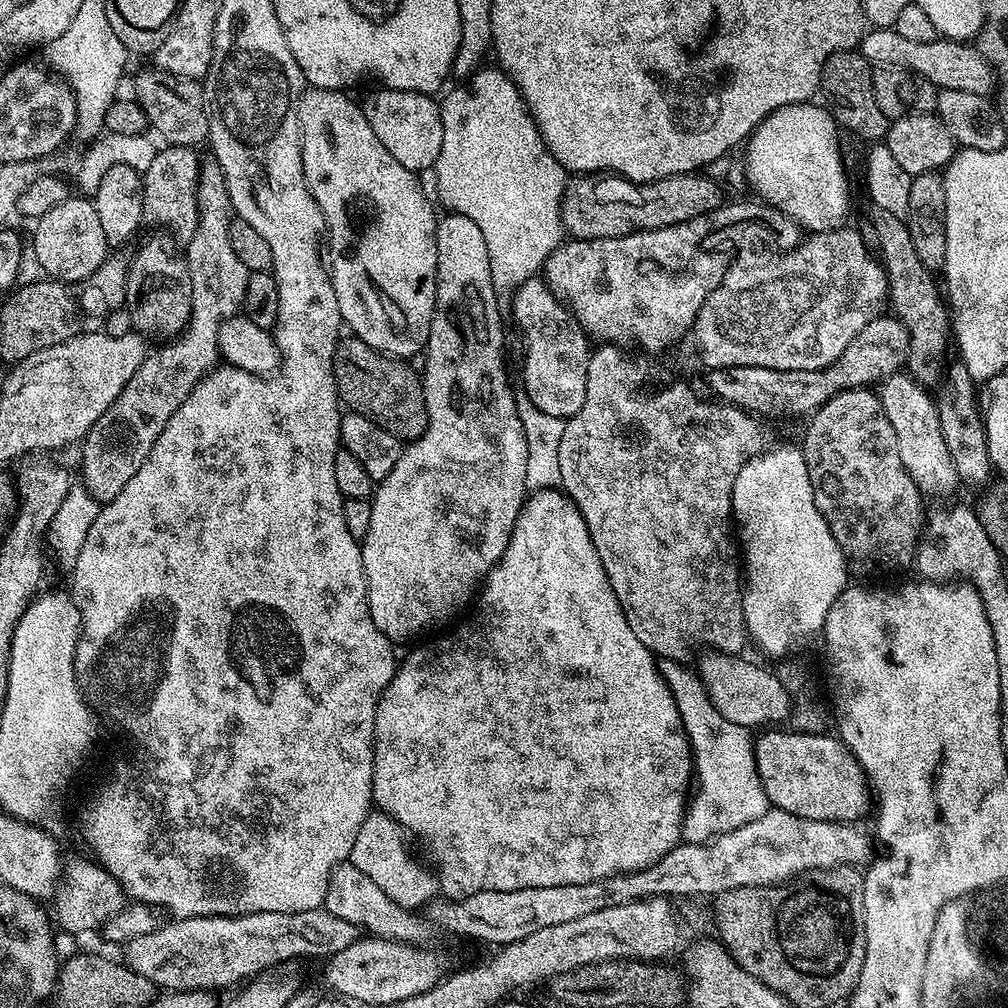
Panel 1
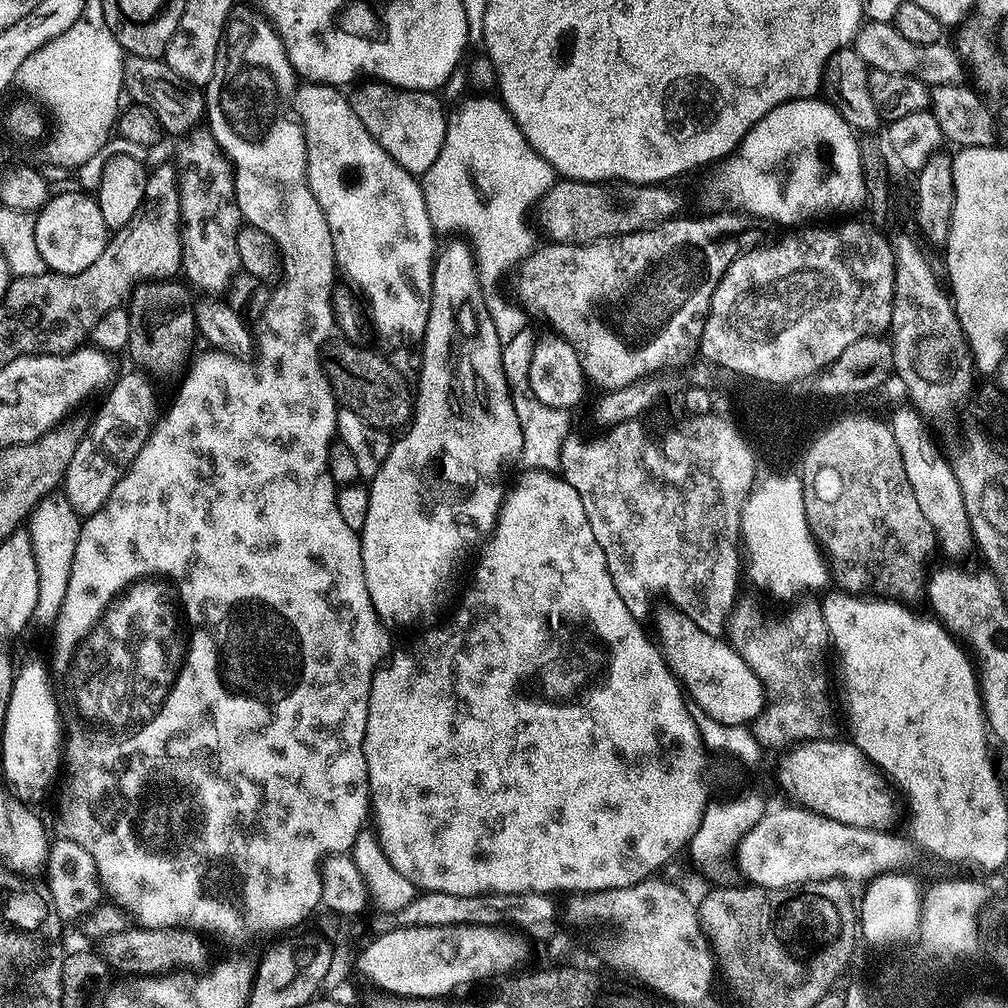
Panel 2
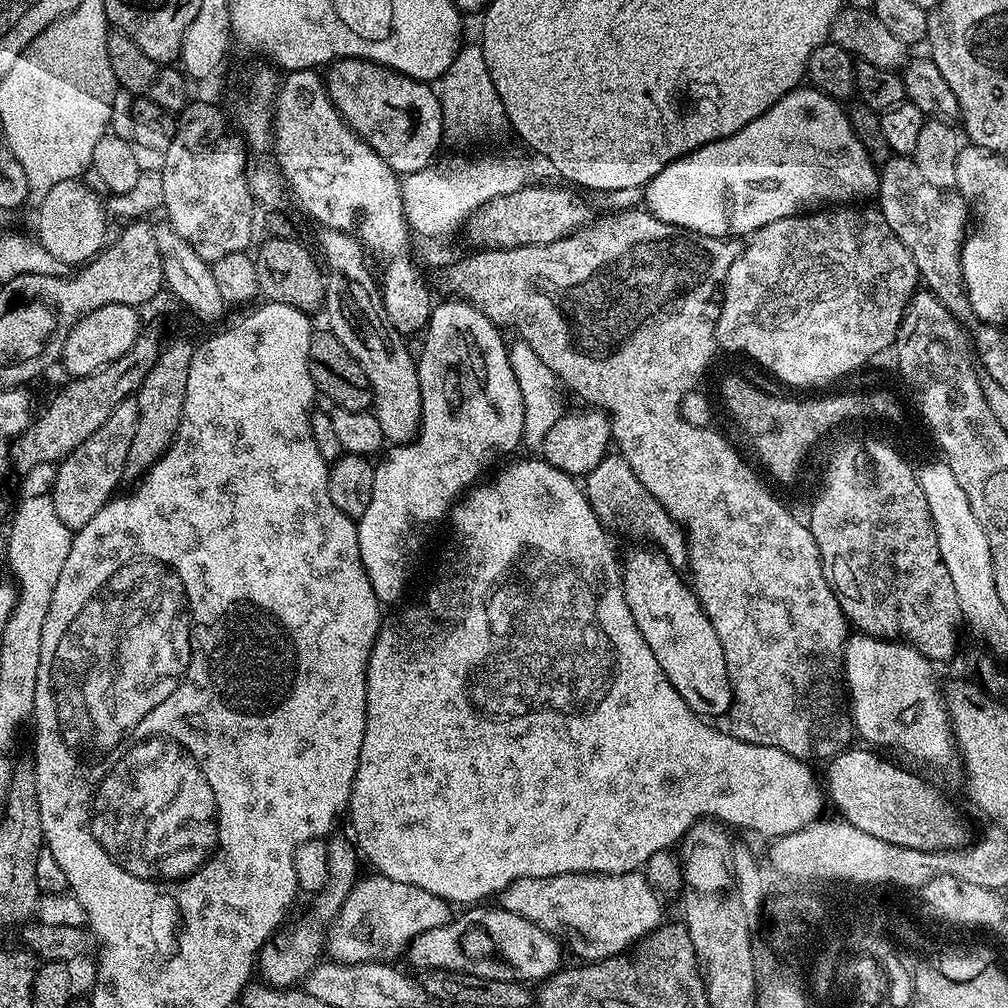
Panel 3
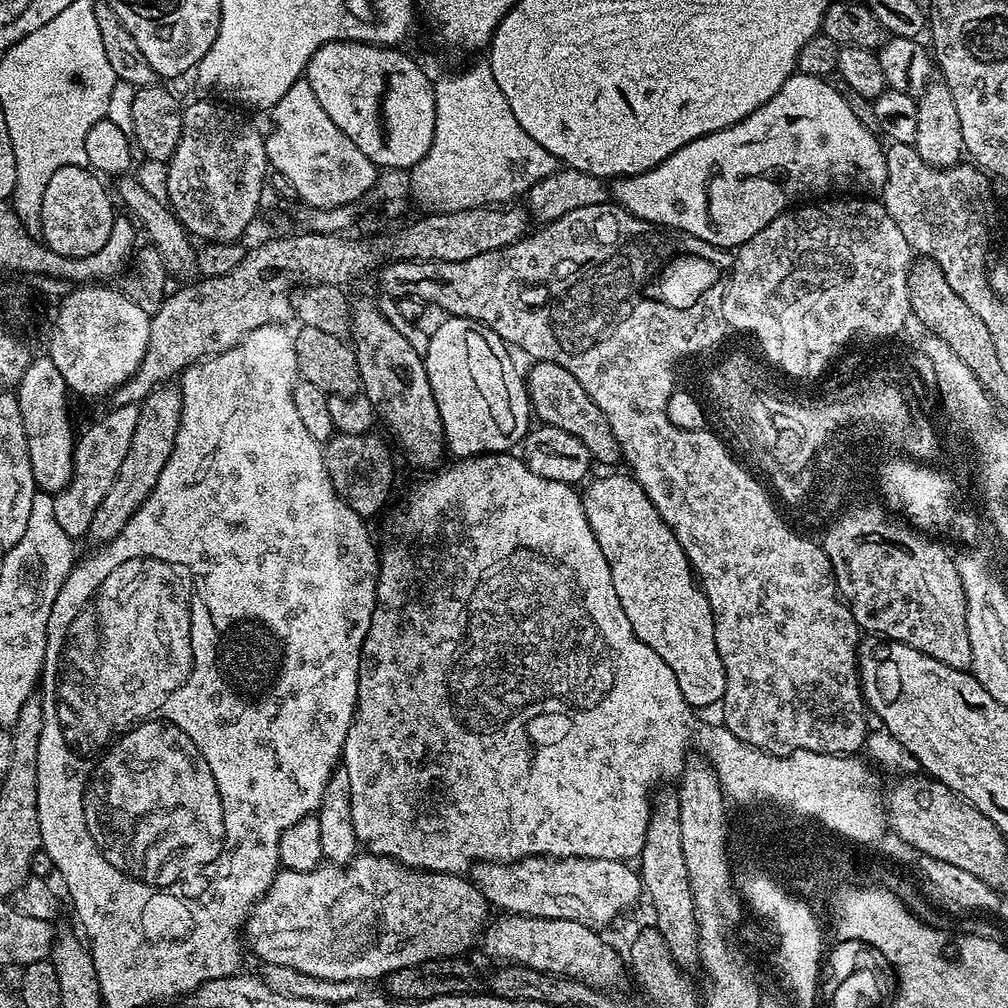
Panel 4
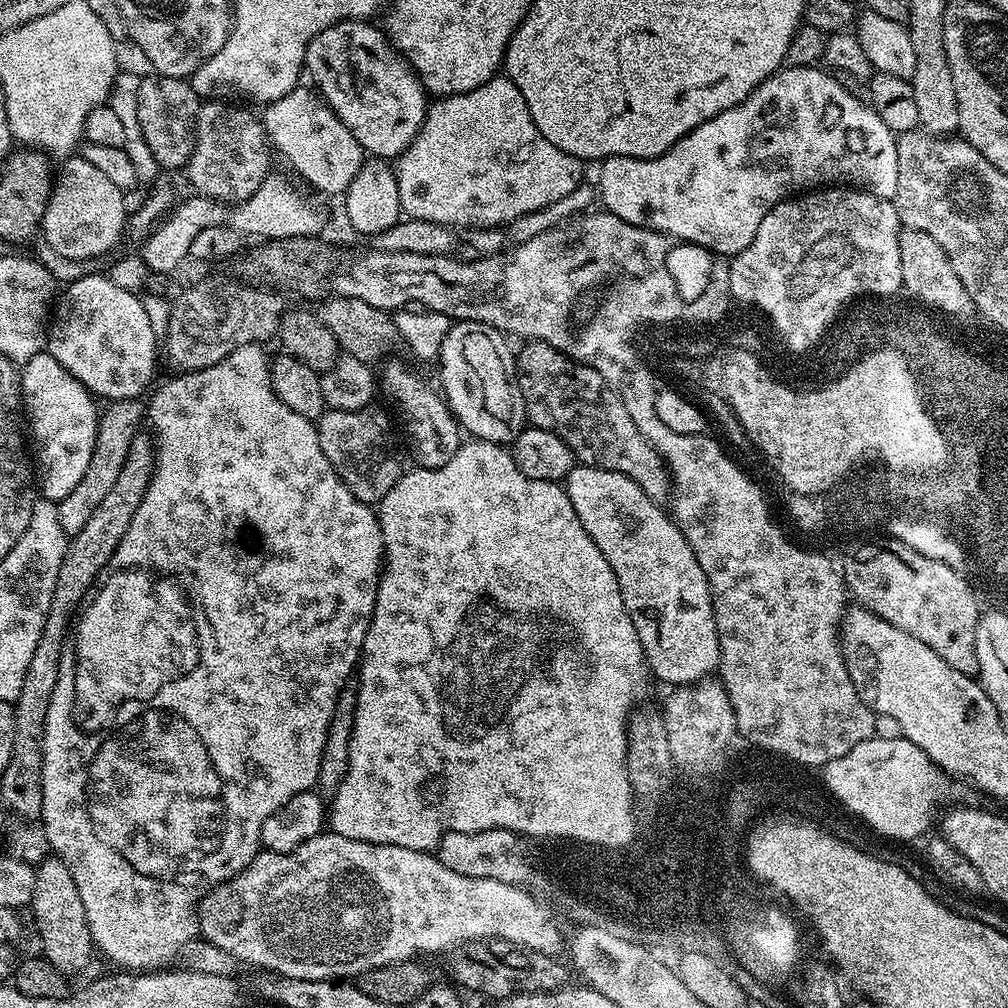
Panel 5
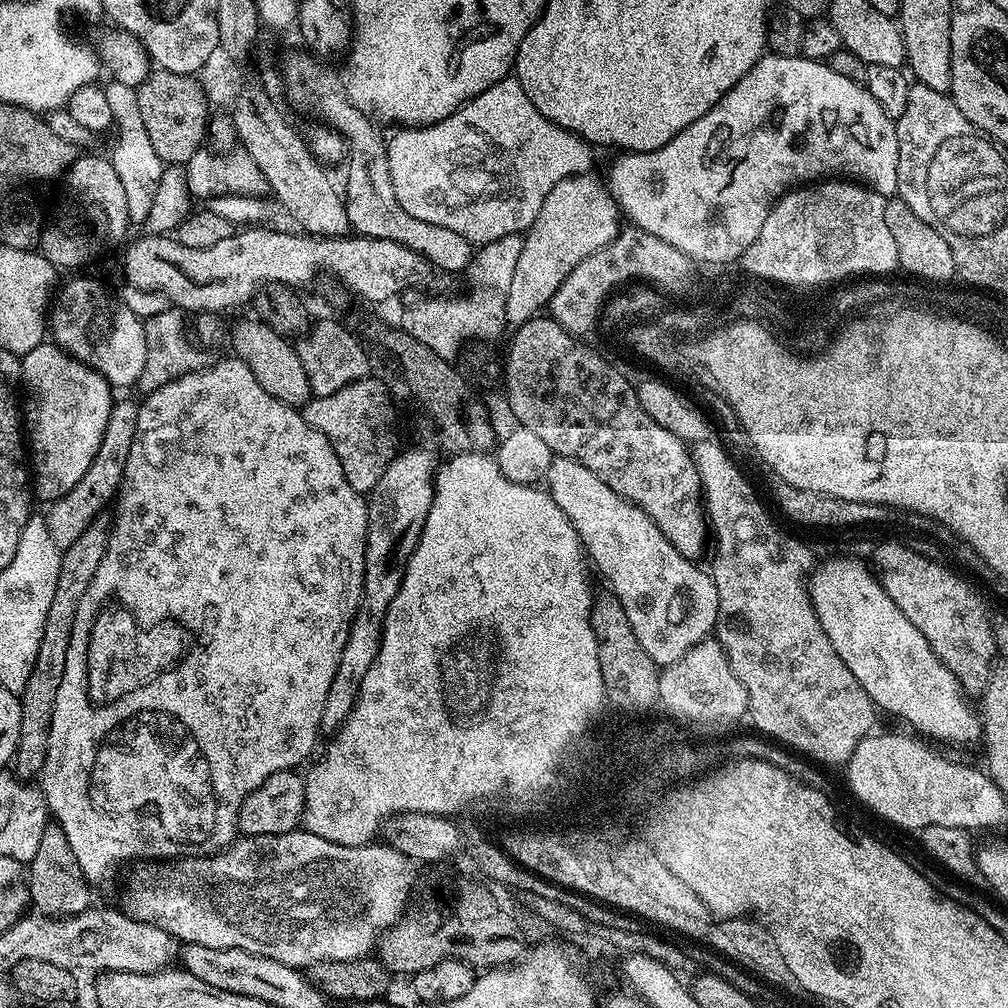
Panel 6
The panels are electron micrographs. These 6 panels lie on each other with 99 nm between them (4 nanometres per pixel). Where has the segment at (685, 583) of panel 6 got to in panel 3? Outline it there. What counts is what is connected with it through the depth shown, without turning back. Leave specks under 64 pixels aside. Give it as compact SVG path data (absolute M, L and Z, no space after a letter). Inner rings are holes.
M643 546L622 560L622 579L626 606L646 638L646 646L654 650L658 666L670 678L674 690L682 694L685 702L697 716L716 718L732 706L732 683L722 654L722 642L714 634L714 626L704 613L695 591L680 581L681 573L669 562L663 552L652 546Z

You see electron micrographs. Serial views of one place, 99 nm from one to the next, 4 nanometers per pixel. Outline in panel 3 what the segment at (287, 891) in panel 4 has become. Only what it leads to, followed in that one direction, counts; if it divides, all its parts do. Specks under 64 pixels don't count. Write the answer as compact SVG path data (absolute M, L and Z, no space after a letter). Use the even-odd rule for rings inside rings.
M379 874L371 875L357 879L342 910L328 928L326 952L340 964L395 961L395 956L399 952L401 955L418 934L447 924L450 919L450 905L441 896L430 894L430 890L418 886L406 886L406 882L394 882Z

